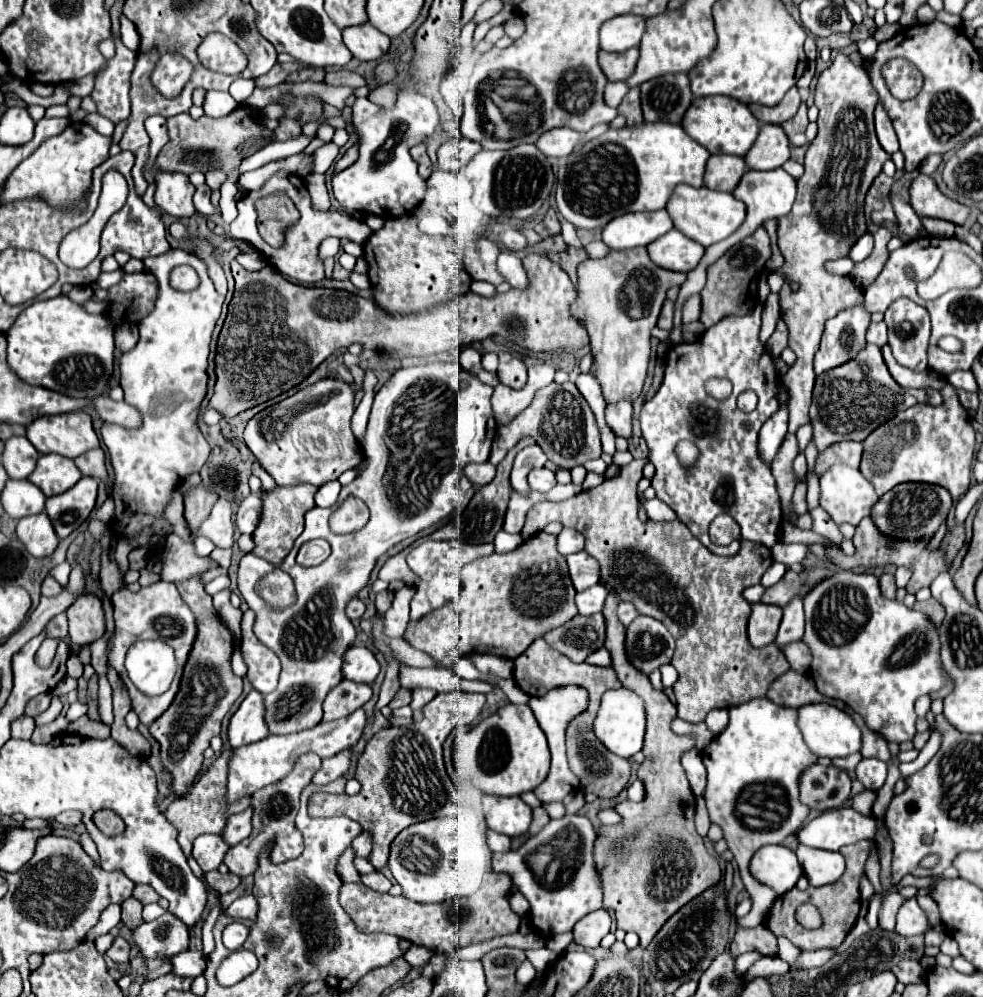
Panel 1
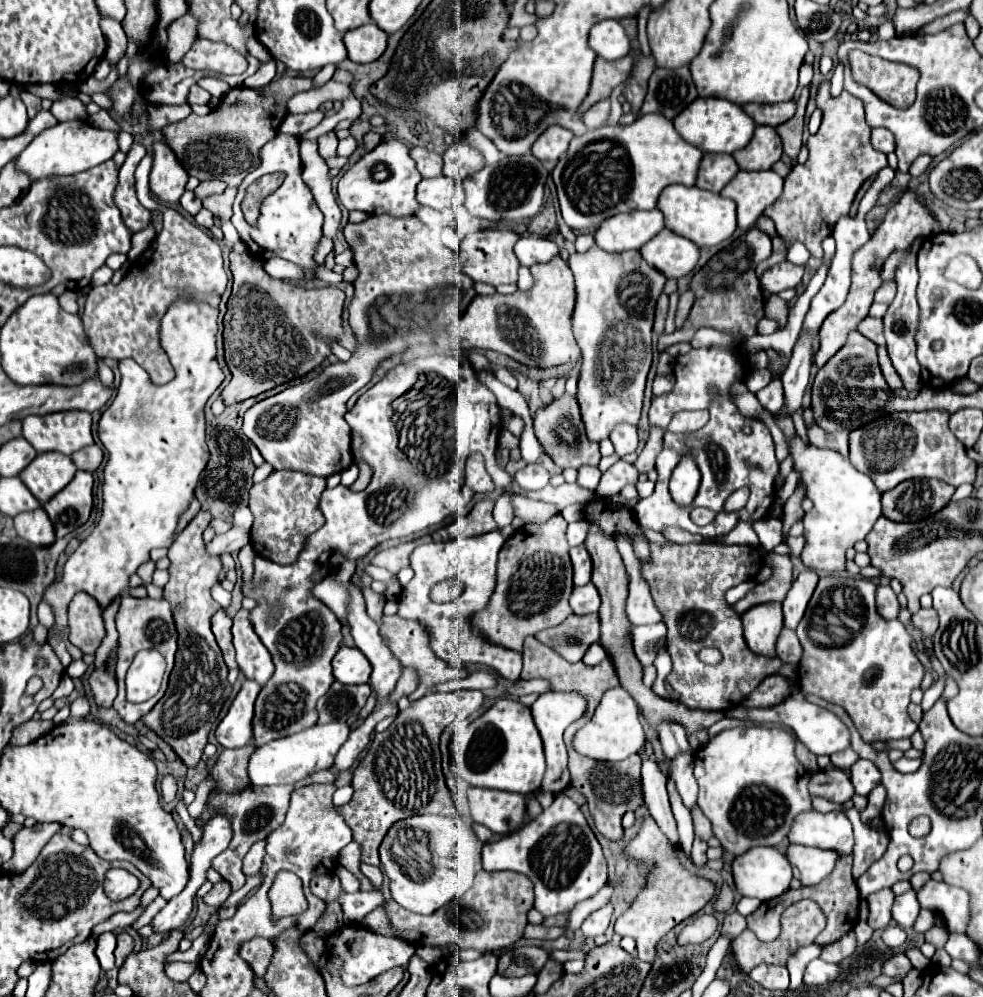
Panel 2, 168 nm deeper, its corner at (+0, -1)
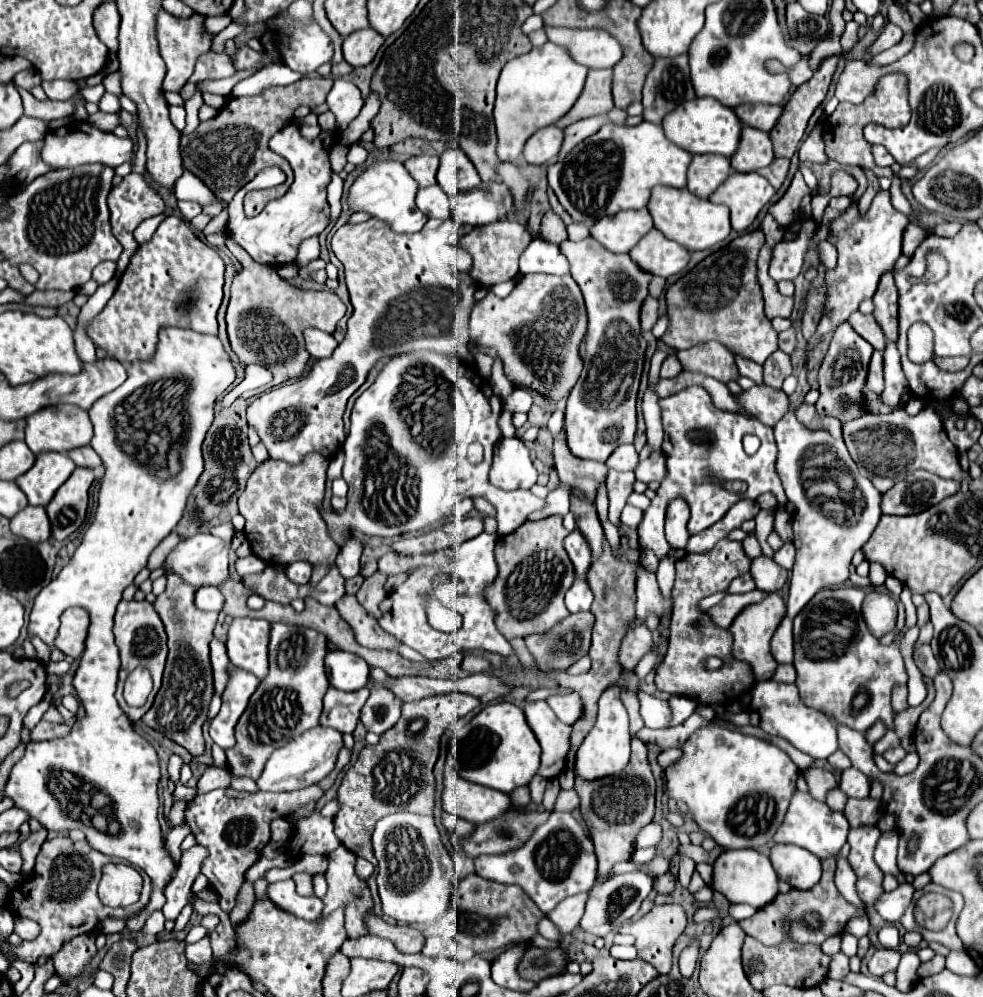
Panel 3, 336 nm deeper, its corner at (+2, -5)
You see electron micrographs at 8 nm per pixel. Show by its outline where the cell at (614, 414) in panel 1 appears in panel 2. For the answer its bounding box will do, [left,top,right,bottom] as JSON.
[611,424,637,458]

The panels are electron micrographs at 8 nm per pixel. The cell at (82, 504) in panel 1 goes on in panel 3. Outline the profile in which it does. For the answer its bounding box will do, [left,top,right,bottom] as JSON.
[47,468,93,540]

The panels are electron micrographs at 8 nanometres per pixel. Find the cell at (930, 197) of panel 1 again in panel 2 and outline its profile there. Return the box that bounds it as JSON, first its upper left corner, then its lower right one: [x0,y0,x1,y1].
[815,190,943,368]

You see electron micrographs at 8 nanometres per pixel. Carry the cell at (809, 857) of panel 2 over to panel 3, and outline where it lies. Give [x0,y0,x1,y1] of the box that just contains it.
[769,844,821,890]

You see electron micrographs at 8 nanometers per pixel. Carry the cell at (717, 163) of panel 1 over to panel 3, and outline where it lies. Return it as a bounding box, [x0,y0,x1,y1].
[687,154,731,198]

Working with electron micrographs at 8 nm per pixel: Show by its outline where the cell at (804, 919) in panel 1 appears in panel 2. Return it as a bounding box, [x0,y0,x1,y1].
[733,900,825,972]

